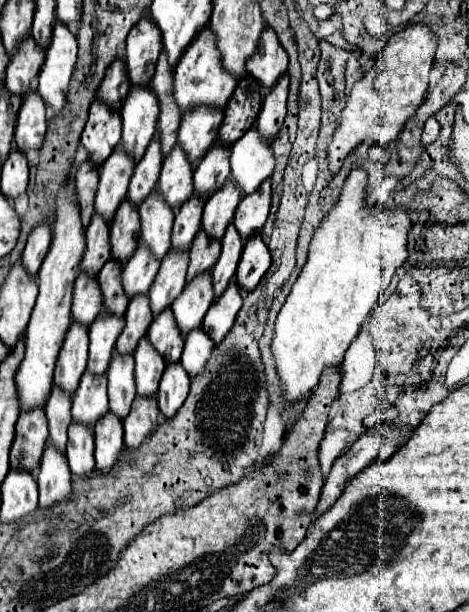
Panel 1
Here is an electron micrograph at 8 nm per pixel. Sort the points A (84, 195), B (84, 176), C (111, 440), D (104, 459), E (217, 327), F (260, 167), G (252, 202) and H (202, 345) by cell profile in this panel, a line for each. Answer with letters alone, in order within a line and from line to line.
A B
C D
E
F
G
H

